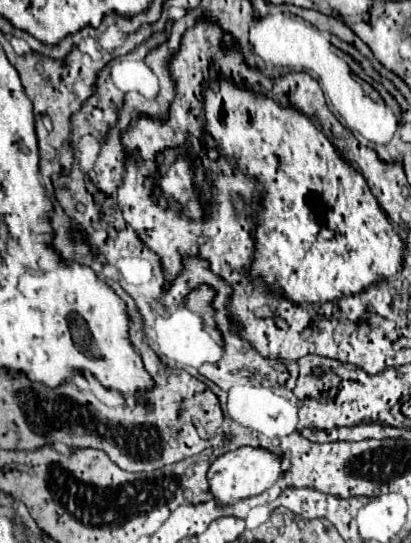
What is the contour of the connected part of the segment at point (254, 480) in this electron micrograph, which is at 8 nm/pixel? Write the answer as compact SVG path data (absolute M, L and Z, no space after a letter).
M239 447L235 451L223 453L221 457L217 457L213 461L213 465L207 471L209 491L215 497L217 507L227 507L227 505L233 505L241 499L261 495L279 477L281 477L281 459L265 449L253 449L253 447Z

